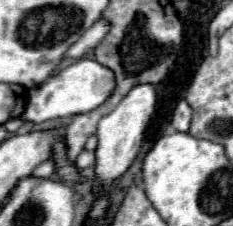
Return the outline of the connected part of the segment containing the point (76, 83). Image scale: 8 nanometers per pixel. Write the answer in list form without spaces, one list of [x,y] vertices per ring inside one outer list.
[[[80,59],[60,69],[54,77],[50,77],[40,87],[28,89],[28,103],[22,113],[22,119],[32,121],[32,123],[44,123],[50,119],[86,113],[102,105],[112,91],[114,91],[114,73],[108,67],[96,63],[94,59]]]

